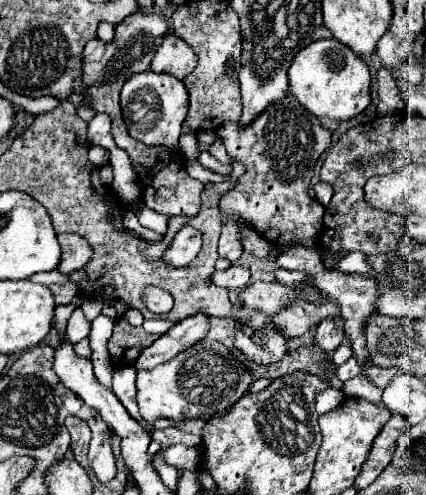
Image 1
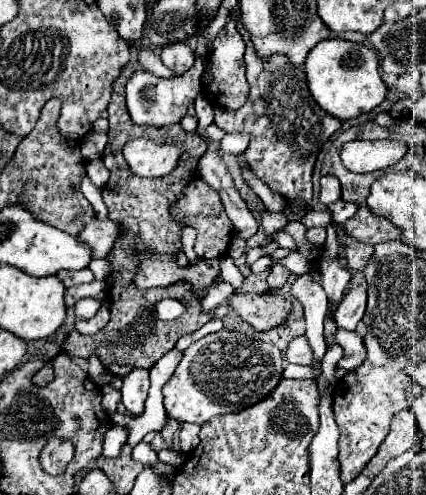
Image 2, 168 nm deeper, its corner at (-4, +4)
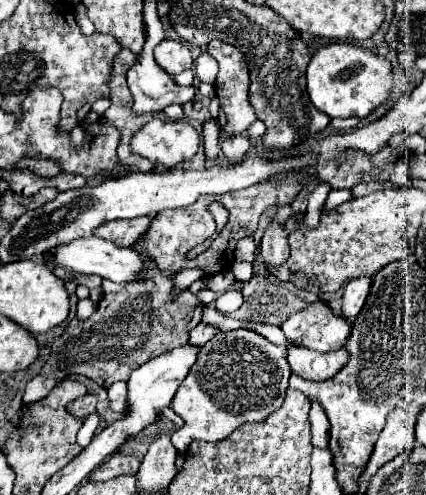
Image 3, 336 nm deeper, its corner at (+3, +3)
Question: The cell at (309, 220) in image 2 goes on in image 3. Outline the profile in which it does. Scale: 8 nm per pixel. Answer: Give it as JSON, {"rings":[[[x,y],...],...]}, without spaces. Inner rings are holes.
{"rings":[[[330,190],[328,198],[326,198],[326,204],[324,204],[324,210],[332,212],[332,210],[336,210],[336,206],[348,202],[350,198],[352,198],[350,190]]]}

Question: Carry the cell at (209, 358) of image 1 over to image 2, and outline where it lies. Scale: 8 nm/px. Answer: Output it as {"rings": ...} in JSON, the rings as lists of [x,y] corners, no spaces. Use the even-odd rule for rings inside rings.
{"rings":[[[221,329],[217,333],[211,333],[199,341],[195,341],[183,355],[179,367],[175,369],[173,377],[165,383],[163,395],[165,395],[165,409],[167,415],[175,417],[177,421],[189,421],[203,425],[215,415],[223,413],[237,413],[241,409],[247,409],[259,401],[263,401],[271,391],[279,385],[283,379],[283,355],[281,351],[269,343],[269,341],[255,341],[245,333]]]}

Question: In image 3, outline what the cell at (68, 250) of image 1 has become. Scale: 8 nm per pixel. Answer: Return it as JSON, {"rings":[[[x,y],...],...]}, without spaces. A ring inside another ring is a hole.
{"rings":[[[142,216],[142,218],[132,218],[132,220],[112,220],[112,222],[104,222],[104,226],[98,226],[94,230],[94,236],[110,240],[116,246],[132,246],[138,242],[138,238],[148,230],[150,226],[150,218]]]}

